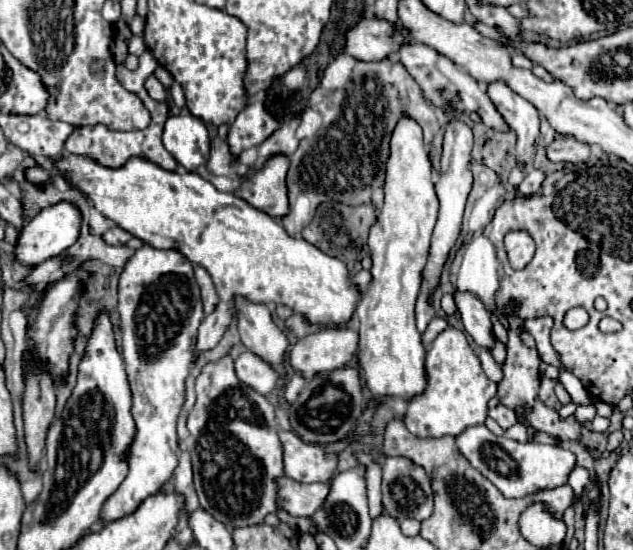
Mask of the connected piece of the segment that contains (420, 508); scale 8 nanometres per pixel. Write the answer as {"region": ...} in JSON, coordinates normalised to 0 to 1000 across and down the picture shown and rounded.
{"region":[[[611,833],[605,844],[605,924],[627,945],[671,945],[684,931],[684,895],[675,858],[643,833]]]}

